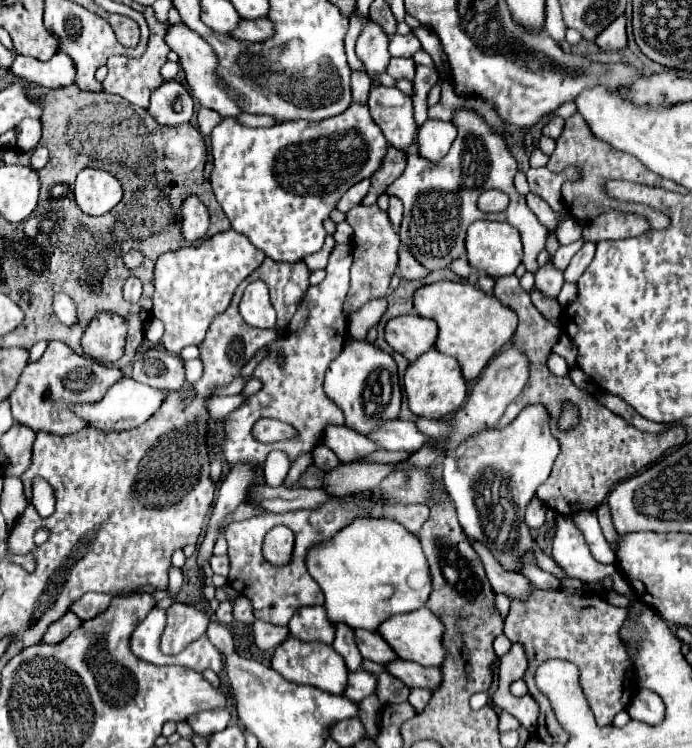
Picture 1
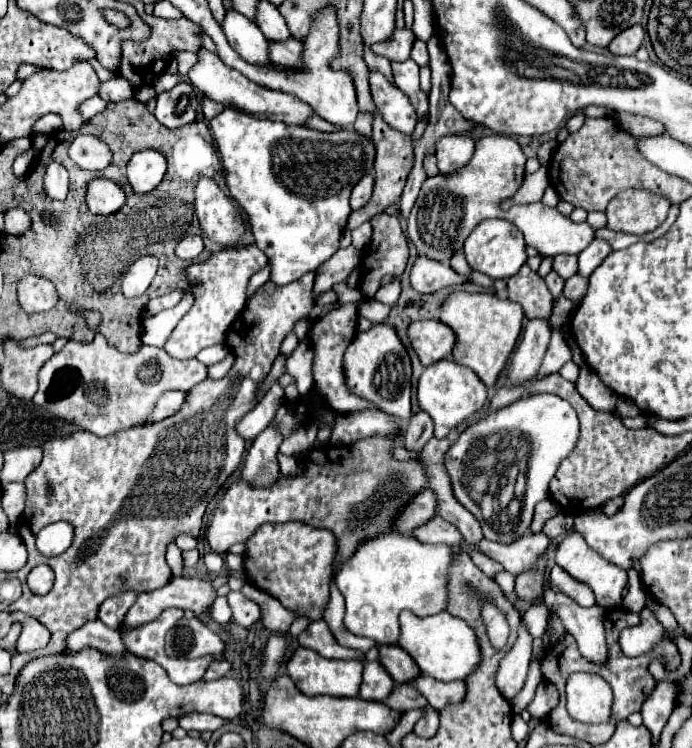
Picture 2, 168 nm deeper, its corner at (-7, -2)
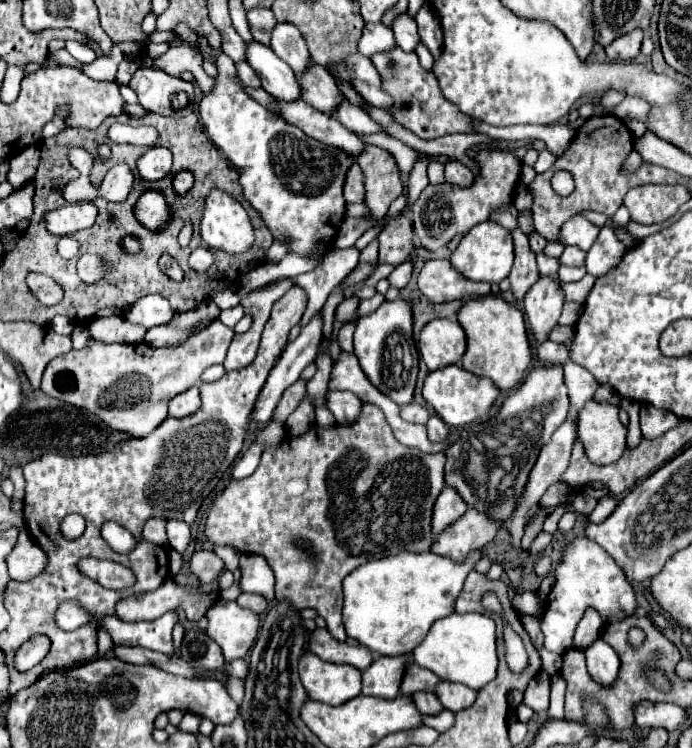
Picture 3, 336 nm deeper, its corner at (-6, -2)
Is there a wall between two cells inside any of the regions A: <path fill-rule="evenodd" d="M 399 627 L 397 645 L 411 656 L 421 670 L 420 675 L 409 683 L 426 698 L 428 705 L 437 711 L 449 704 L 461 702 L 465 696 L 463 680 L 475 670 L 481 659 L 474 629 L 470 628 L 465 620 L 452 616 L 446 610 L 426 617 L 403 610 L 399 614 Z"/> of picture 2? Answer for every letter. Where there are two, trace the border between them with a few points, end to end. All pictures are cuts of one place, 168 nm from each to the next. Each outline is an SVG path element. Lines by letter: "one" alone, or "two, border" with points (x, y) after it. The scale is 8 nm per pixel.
A: two, border (421, 673), (442, 681), (462, 680)

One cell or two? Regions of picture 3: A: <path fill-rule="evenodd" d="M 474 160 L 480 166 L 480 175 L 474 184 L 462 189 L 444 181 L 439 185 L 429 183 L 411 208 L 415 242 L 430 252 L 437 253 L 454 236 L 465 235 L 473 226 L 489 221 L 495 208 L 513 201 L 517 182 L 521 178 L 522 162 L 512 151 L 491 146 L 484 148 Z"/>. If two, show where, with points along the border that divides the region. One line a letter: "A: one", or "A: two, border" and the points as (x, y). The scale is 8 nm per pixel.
A: one

